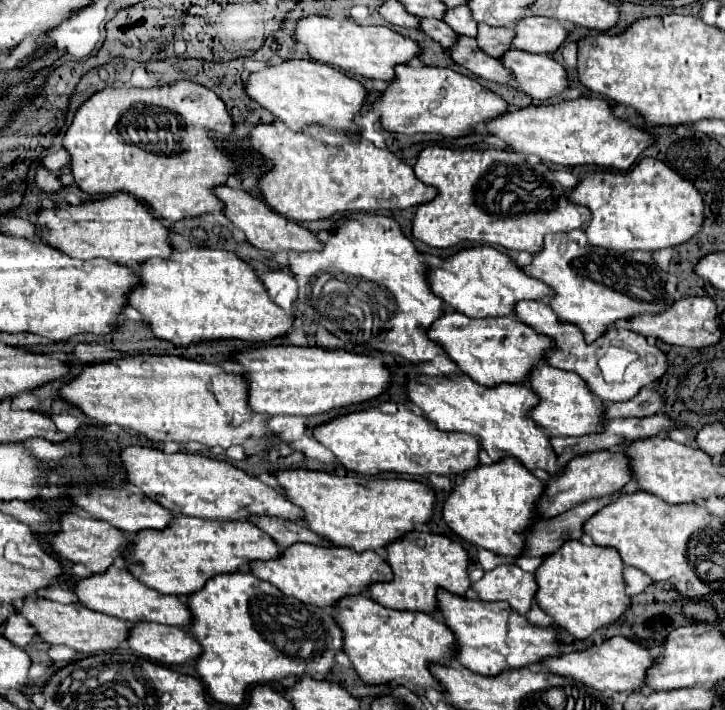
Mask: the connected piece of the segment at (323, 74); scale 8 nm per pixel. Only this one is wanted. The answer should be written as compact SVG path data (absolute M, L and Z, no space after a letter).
M285 59L281 63L269 63L249 75L245 81L245 93L289 129L303 131L305 125L321 123L331 129L359 133L353 117L363 105L365 89L357 79L347 77L327 63L313 59Z

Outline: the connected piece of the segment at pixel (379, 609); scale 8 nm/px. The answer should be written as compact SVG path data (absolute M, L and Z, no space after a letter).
M363 593L347 595L343 601L331 605L331 609L335 623L343 631L343 651L365 683L377 685L395 681L411 691L415 691L415 687L441 691L427 667L429 663L445 663L453 659L455 637L441 619L421 611L387 609Z

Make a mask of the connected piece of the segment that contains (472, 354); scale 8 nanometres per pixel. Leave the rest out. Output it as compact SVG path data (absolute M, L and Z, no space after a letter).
M453 309L445 311L433 321L431 329L427 329L427 337L435 341L465 375L483 385L497 385L501 381L525 381L531 367L539 363L545 351L553 345L547 335L537 333L529 325L521 323L517 317L473 319Z

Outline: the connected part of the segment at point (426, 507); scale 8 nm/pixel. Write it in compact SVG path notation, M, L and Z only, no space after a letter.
M277 469L273 477L279 481L285 497L293 501L303 511L303 523L329 543L335 545L347 545L355 551L375 551L385 545L389 545L393 539L401 537L407 531L413 531L415 523L425 523L433 515L433 503L435 495L433 489L427 485L421 485L417 481L407 479L349 479L339 477L327 471L315 471L315 469Z

